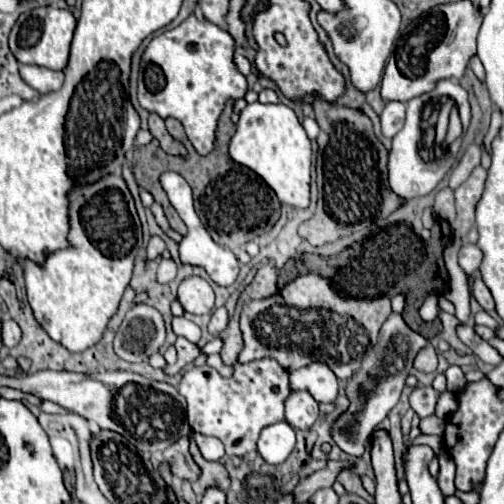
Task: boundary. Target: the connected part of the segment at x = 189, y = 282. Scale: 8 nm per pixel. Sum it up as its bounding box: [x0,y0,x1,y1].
[179,276,215,314]

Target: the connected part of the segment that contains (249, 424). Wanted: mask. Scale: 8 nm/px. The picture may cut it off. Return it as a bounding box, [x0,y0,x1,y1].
[179,358,291,456]

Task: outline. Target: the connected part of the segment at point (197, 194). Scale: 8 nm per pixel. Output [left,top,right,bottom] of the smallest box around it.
[133,100,281,248]

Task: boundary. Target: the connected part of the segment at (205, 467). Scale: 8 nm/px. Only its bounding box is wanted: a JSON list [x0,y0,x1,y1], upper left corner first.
[189,440,229,500]

